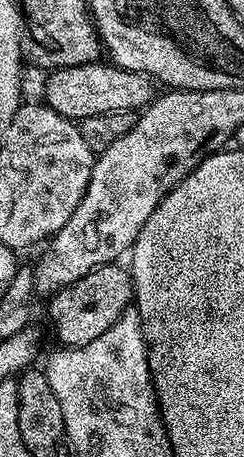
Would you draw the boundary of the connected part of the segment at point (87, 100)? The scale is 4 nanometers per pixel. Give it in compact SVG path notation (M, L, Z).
M95 60L79 66L59 66L46 82L45 105L51 106L60 116L81 120L121 110L138 112L154 101L156 82L150 75L103 62Z

